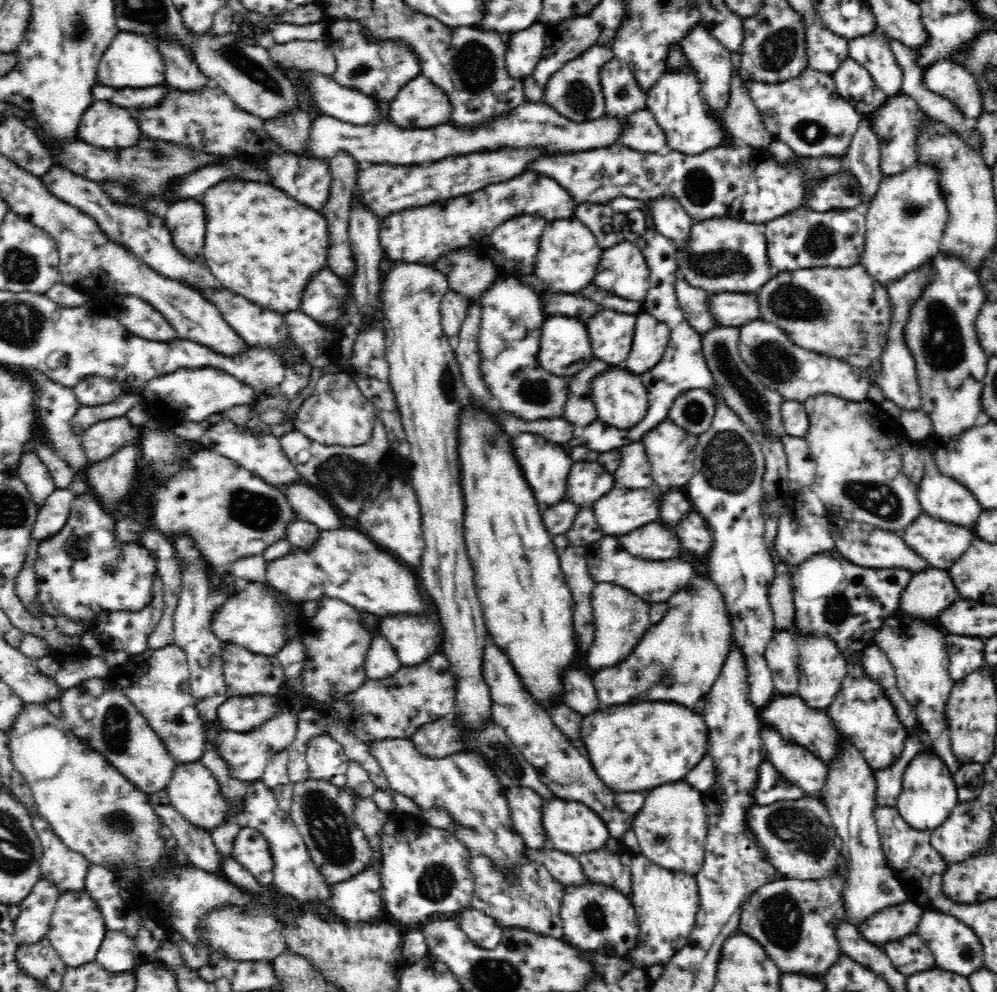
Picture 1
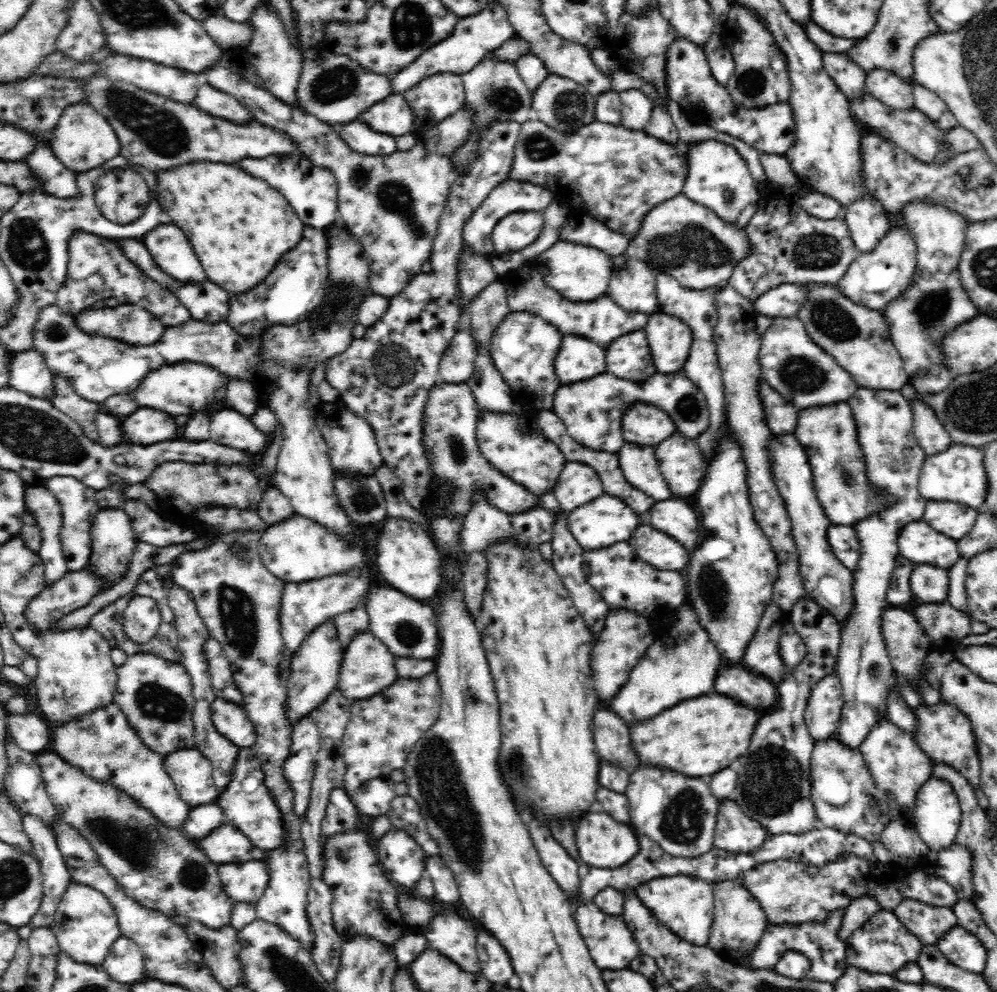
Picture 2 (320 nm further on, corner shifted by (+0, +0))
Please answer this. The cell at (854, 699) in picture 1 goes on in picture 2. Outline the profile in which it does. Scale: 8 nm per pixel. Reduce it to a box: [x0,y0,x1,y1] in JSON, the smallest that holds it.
[858,718,933,832]

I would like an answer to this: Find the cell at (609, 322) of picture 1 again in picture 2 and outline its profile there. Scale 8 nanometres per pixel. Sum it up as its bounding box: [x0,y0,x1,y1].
[606,330,658,382]

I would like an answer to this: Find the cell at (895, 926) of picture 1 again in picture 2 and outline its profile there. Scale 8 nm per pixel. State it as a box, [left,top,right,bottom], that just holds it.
[846,910,925,975]

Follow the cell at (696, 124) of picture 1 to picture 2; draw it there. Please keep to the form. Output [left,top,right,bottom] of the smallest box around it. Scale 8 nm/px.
[683,140,763,230]

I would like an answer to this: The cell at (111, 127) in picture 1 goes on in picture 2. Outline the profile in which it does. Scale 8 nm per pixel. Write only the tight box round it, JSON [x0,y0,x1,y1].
[48,102,119,175]

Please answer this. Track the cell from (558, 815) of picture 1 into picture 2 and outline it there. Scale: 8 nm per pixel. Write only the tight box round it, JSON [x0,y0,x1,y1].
[574,808,642,870]

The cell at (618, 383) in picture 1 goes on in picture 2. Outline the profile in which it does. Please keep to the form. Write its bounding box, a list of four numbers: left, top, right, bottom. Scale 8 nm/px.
[621,404,678,447]

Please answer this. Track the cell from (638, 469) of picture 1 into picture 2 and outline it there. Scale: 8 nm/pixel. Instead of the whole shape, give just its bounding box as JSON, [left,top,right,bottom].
[617,443,672,500]

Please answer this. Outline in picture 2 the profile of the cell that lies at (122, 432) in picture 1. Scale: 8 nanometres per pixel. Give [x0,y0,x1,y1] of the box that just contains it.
[121,407,178,445]

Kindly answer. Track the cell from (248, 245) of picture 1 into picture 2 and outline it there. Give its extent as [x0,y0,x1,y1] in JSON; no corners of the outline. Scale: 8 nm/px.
[154,162,305,294]

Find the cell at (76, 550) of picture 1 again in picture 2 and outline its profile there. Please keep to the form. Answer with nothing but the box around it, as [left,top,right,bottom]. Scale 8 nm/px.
[40,476,102,571]

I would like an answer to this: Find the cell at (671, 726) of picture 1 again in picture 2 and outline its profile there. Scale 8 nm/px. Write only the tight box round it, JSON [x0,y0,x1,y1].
[630,694,760,778]

